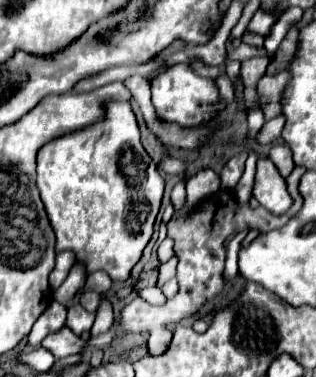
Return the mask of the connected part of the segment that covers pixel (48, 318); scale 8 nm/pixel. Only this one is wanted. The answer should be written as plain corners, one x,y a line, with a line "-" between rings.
52,300
46,311
37,319
36,323
34,323
32,333
28,335
30,345
40,345
40,341
42,341
46,335
50,335
50,333
54,333
54,331
58,331
58,329
64,327
66,317
67,308

